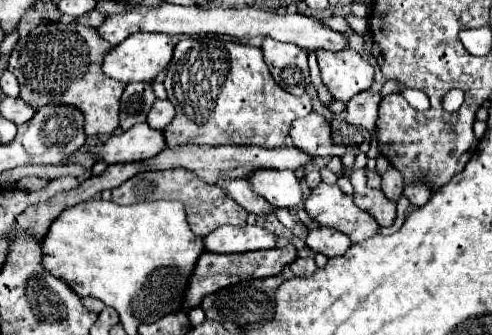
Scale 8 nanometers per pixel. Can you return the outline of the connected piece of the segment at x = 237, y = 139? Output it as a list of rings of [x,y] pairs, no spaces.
[[[186,38],[178,42],[174,48],[172,62],[168,64],[166,70],[164,86],[168,90],[168,100],[176,108],[174,120],[164,128],[168,146],[178,146],[178,144],[252,146],[256,144],[256,146],[276,148],[276,146],[284,146],[290,124],[312,110],[310,94],[292,96],[290,92],[282,90],[274,82],[262,58],[260,48],[248,44],[236,44],[236,42],[216,42],[216,38]]]

